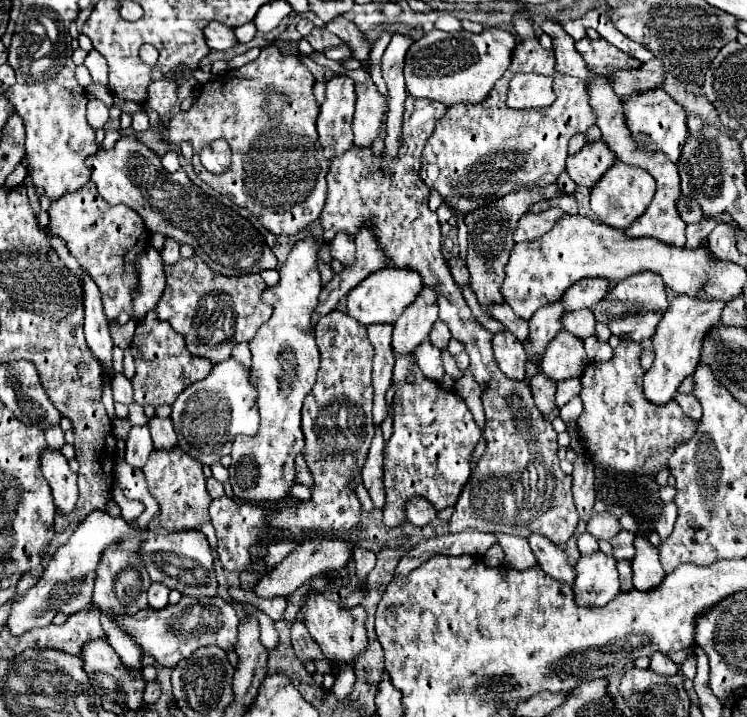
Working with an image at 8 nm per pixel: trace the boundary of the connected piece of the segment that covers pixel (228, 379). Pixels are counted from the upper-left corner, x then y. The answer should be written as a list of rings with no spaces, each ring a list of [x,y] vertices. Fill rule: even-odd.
[[[235,359],[217,363],[209,377],[185,387],[185,391],[179,393],[171,409],[171,421],[175,425],[181,451],[185,451],[203,465],[217,463],[223,455],[229,455],[235,435],[255,435],[259,427],[255,391],[249,383],[249,371],[241,367]]]

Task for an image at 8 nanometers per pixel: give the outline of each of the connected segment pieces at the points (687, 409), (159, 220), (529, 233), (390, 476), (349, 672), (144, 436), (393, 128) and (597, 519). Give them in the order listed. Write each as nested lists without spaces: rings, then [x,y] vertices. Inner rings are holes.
[[[677,393],[675,401],[681,405],[681,409],[683,409],[683,413],[687,417],[691,417],[695,421],[701,419],[701,405],[697,403],[697,397],[695,395],[681,395],[681,393]]]
[[[123,135],[113,149],[99,149],[95,155],[89,155],[85,165],[91,171],[91,181],[97,185],[99,195],[107,203],[129,205],[141,215],[151,233],[161,233],[173,237],[177,243],[191,245],[195,255],[213,271],[221,275],[243,275],[277,267],[275,255],[249,219],[209,197],[201,187],[191,183],[183,169],[167,173],[161,157],[137,137]]]
[[[557,207],[557,209],[547,209],[547,211],[541,211],[541,213],[531,213],[527,211],[519,223],[517,223],[517,229],[513,233],[513,239],[515,243],[523,243],[523,241],[533,241],[533,239],[539,239],[541,235],[545,235],[553,223],[563,215],[563,211]]]
[[[399,359],[395,363],[395,419],[393,419],[393,435],[385,443],[383,449],[383,483],[385,483],[385,493],[387,501],[383,507],[383,525],[387,529],[395,529],[407,523],[405,515],[405,505],[413,497],[425,497],[437,511],[445,507],[453,507],[459,499],[459,493],[463,485],[467,483],[471,469],[469,469],[469,459],[471,453],[481,437],[481,429],[475,425],[465,401],[451,389],[443,389],[437,381],[427,379],[419,367],[411,359]],[[407,375],[413,375],[413,381],[407,381]]]
[[[341,667],[335,685],[331,687],[331,693],[335,695],[337,701],[345,701],[347,695],[353,691],[353,683],[355,683],[355,673],[353,667]]]
[[[139,425],[131,427],[129,437],[127,437],[125,461],[127,461],[131,467],[141,469],[153,449],[155,449],[155,447],[153,447],[153,439],[151,439],[151,433],[149,433],[149,427],[147,427],[147,425],[143,425],[143,427],[139,427]]]
[[[393,35],[389,47],[383,53],[383,79],[389,91],[389,113],[387,113],[387,137],[385,155],[393,161],[401,147],[401,123],[403,123],[403,103],[407,99],[403,81],[403,59],[411,45],[409,37]]]
[[[595,513],[593,519],[589,519],[587,523],[587,531],[595,537],[595,539],[613,539],[619,533],[619,523],[615,515],[609,513]]]

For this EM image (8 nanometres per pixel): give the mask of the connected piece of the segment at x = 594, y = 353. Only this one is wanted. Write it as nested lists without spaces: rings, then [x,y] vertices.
[[[587,337],[583,343],[587,349],[589,361],[609,361],[613,357],[613,349],[609,347],[609,343],[601,343],[595,337]]]

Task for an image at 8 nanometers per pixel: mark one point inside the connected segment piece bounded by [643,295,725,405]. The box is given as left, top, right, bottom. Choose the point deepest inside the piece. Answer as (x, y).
(677, 342)

